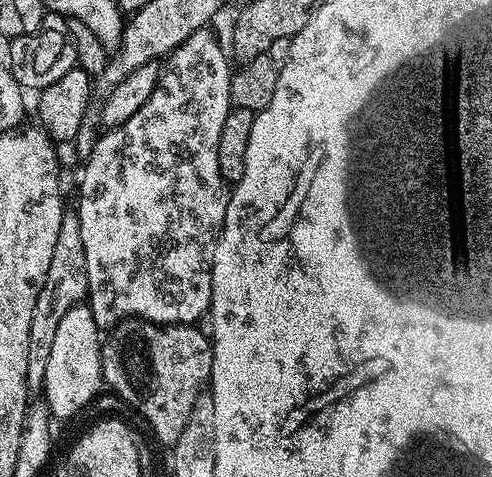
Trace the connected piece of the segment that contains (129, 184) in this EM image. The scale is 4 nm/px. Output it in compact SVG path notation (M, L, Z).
M206 28L199 32L191 32L181 46L176 46L168 55L161 71L161 79L151 92L151 98L127 124L106 129L93 143L93 151L84 159L85 171L81 174L81 191L77 194L75 213L79 220L79 236L83 238L83 260L87 262L87 284L89 292L87 305L95 316L98 327L112 328L127 318L139 318L142 322L153 322L157 326L188 326L197 324L209 313L209 303L213 301L211 276L215 248L219 244L221 229L227 216L227 204L231 193L225 178L219 172L219 132L223 132L223 120L227 120L231 103L229 100L230 55L221 47L221 42Z

